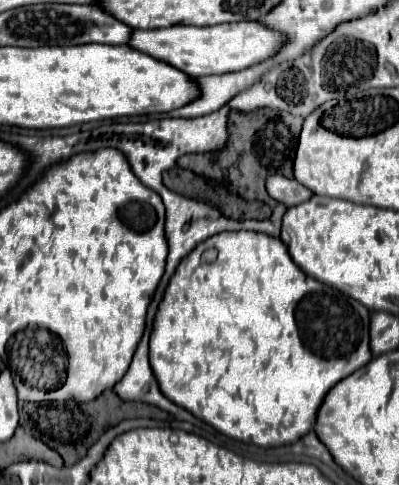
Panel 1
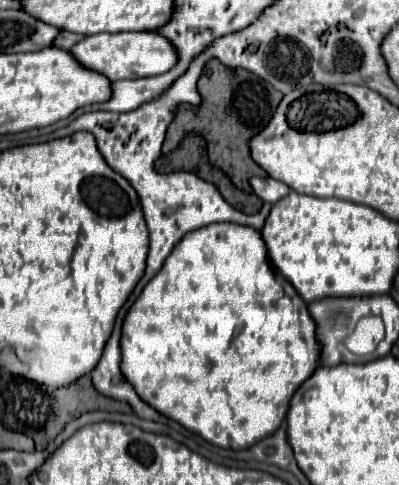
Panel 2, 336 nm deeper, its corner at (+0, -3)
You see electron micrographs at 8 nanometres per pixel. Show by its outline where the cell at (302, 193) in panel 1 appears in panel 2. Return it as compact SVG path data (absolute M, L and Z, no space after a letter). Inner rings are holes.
M252 178L250 184L252 184L252 190L256 192L256 196L270 204L282 200L290 192L290 188L284 182L278 182L274 178Z

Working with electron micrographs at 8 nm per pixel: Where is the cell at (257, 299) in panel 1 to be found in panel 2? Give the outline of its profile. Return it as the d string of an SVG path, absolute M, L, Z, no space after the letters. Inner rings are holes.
M220 222L220 224L210 224L206 228L188 232L174 248L174 252L166 258L166 264L162 266L162 270L158 272L158 276L154 276L146 288L142 290L140 298L134 302L132 310L128 312L124 326L122 326L122 370L128 376L128 382L134 386L134 390L138 392L138 396L150 404L152 408L156 408L158 412L162 412L164 416L180 422L184 428L196 432L198 436L202 436L204 440L208 440L214 446L220 448L230 448L230 450L246 450L250 446L254 446L256 442L264 440L266 436L272 436L282 422L286 420L286 412L290 408L290 398L292 394L302 386L302 382L306 382L306 378L312 376L312 372L318 368L320 362L320 342L316 338L316 324L306 308L304 302L300 302L298 306L294 304L294 300L298 300L296 290L288 284L288 282L280 282L282 286L278 288L278 300L272 302L270 306L264 306L260 300L260 294L264 292L264 288L276 280L276 272L272 270L272 264L268 260L268 252L264 246L264 240L260 236L258 230L250 228L250 226L240 226L240 224L232 224L232 222ZM282 296L282 298L280 298ZM282 300L288 302L290 306L282 306Z

